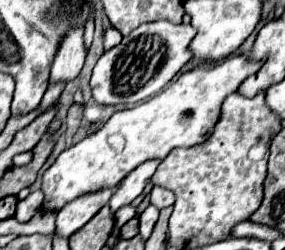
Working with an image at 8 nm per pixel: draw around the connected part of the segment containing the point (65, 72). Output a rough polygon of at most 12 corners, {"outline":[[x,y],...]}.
{"outline":[[83,27],[69,29],[51,65],[51,83],[71,81],[85,61]]}

